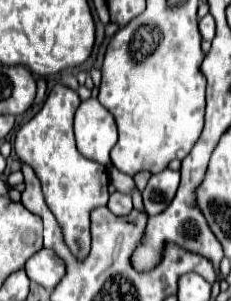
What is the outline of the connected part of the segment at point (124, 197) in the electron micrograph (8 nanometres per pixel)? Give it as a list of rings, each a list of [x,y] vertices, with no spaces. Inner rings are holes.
[[[113,192],[111,198],[109,198],[107,208],[109,208],[113,214],[129,214],[129,212],[133,210],[131,196],[129,196],[129,194],[123,194],[123,192]]]

